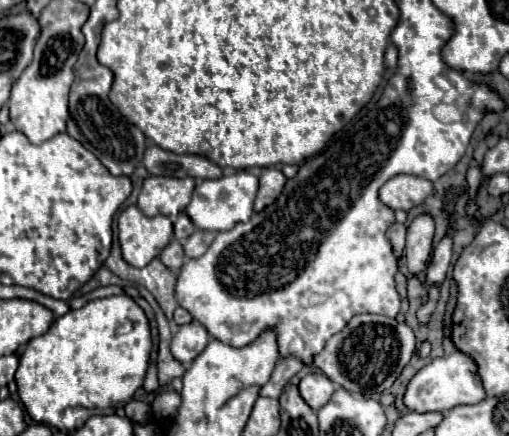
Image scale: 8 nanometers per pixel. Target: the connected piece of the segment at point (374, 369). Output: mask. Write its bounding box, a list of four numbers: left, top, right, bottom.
[314,315,414,397]

